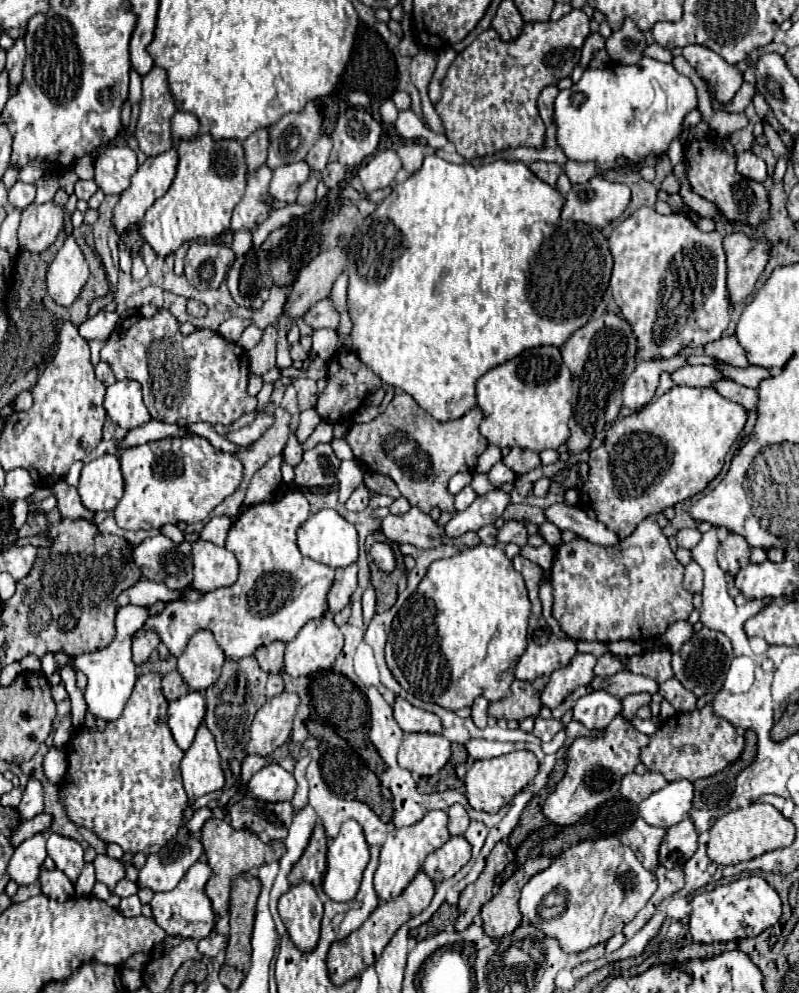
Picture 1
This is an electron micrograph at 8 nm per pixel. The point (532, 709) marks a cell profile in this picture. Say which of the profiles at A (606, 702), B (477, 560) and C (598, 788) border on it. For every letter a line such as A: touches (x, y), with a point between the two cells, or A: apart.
A: apart
B: touches (505, 696)
C: apart

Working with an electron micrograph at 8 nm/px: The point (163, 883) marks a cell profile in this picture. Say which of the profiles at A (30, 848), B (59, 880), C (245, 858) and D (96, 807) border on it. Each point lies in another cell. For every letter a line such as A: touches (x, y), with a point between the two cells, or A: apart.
A: apart
B: apart
C: touches (203, 845)
D: touches (165, 844)

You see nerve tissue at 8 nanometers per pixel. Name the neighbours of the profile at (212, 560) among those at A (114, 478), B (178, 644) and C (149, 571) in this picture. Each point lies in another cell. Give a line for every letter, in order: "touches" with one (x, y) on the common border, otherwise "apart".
A: apart
B: touches (237, 574)
C: touches (193, 565)

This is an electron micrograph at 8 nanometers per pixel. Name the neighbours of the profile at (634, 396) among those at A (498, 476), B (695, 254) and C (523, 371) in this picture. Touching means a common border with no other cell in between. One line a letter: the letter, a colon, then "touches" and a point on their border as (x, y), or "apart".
A: apart
B: touches (657, 361)
C: apart

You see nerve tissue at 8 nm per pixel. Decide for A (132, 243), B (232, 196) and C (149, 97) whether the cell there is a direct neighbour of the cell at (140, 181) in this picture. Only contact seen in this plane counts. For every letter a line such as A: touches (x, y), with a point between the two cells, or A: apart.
A: touches (130, 227)
B: touches (170, 183)
C: touches (162, 152)

